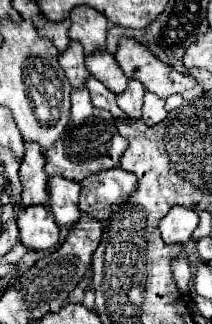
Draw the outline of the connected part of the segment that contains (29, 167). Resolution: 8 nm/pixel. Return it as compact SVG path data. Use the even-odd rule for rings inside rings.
M26 143L26 153L20 165L22 181L22 203L28 205L46 205L48 203L48 175L44 171L44 153L40 145Z

